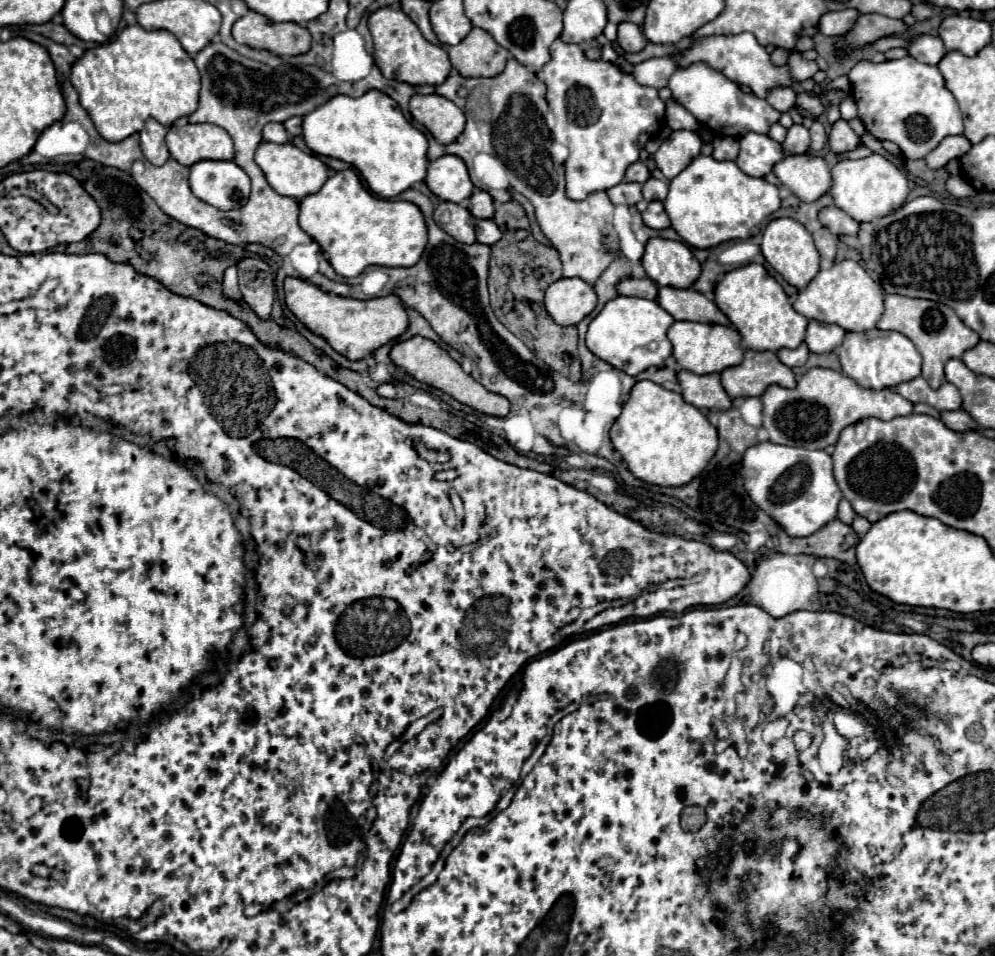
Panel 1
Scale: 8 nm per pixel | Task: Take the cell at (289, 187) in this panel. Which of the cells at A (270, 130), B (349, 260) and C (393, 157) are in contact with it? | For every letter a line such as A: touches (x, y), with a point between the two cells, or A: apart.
A: touches (276, 142)
B: touches (318, 190)
C: touches (313, 153)

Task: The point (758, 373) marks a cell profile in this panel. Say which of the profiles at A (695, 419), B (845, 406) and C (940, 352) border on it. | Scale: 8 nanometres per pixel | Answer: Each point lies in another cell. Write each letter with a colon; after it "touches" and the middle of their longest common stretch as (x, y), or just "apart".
A: apart
B: touches (780, 386)
C: apart

